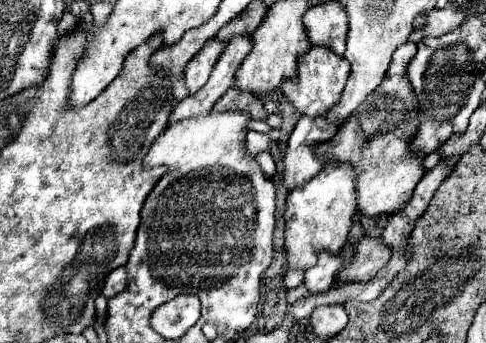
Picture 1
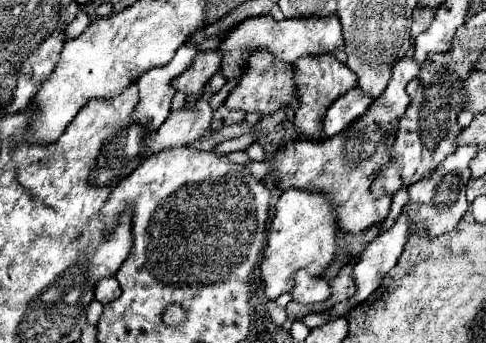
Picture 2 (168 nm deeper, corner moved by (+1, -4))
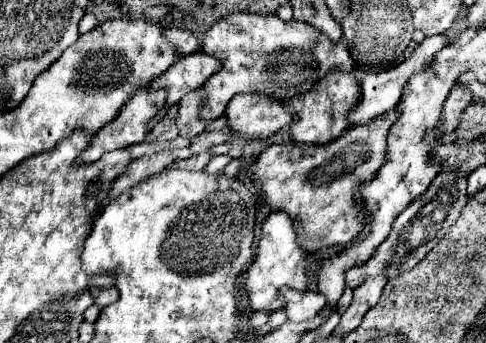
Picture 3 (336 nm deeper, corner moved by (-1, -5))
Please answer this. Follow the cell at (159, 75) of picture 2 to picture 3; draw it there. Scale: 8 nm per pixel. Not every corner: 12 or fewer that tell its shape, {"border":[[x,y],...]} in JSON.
{"border":[[139,88],[93,136],[77,164],[143,142],[165,108],[165,90]]}

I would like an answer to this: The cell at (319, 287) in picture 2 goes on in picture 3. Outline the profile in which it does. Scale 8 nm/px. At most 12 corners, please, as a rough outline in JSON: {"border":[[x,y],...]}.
{"border":[[287,290],[283,308],[293,322],[313,318],[325,302],[319,292]]}

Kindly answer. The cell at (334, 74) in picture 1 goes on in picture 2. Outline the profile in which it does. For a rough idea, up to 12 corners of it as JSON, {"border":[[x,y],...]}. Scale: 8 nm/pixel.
{"border":[[335,55],[295,61],[295,127],[321,137],[321,121],[357,77]]}

